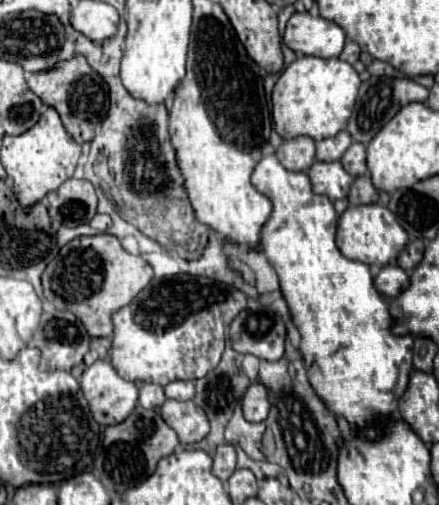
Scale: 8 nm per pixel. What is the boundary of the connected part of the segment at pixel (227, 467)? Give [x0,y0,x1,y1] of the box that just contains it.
[213,445,237,481]

